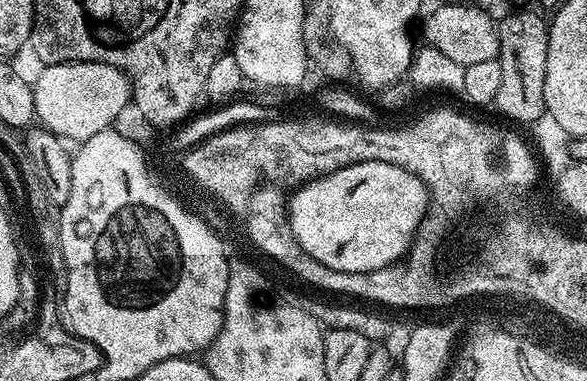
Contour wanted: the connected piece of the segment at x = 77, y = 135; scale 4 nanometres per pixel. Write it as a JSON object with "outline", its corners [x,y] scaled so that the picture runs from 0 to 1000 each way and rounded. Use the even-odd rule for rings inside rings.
{"outline":[[[119,160],[75,171],[55,218],[63,315],[112,370],[150,370],[167,346],[189,336],[201,302],[223,268],[223,215],[204,181],[158,160]]]}

